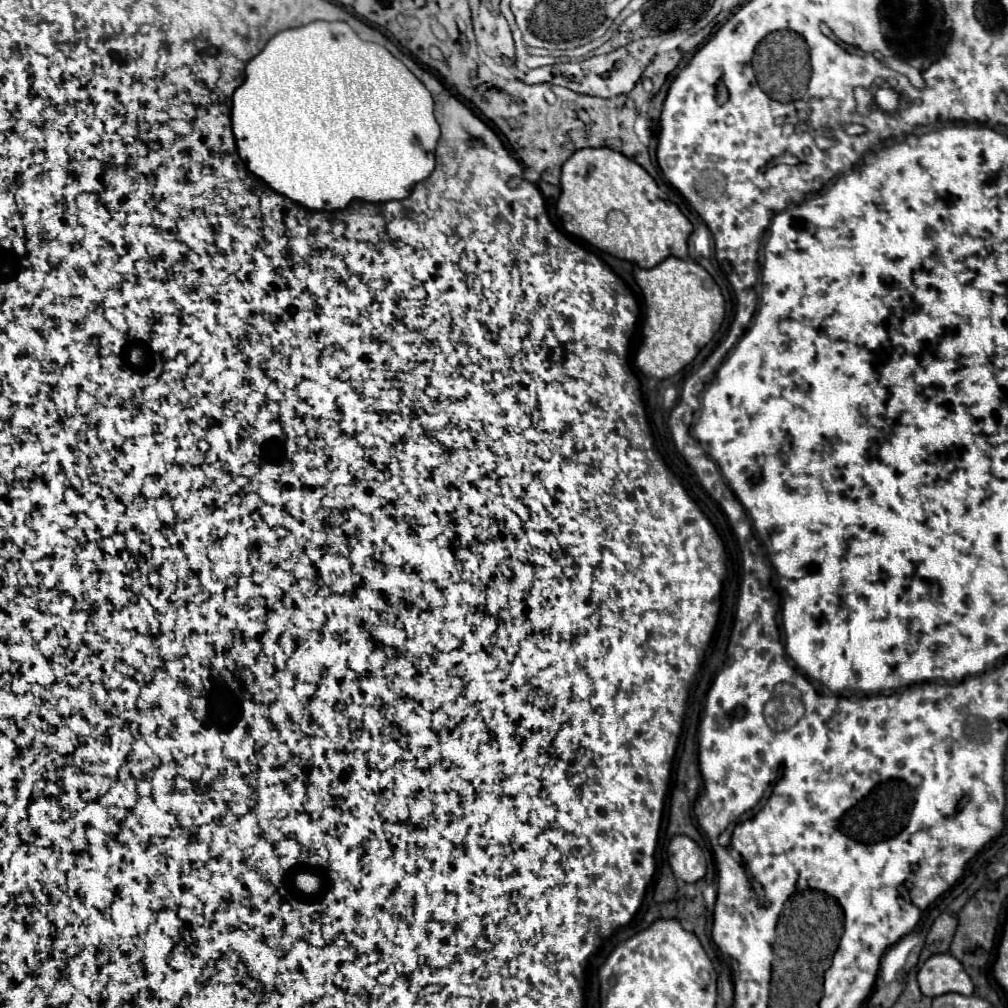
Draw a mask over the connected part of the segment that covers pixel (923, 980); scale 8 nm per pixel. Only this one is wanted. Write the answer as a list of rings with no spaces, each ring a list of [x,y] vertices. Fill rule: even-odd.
[[[949,953],[929,957],[917,973],[921,993],[927,997],[937,997],[945,993],[971,995],[973,983],[965,973],[963,965]]]

